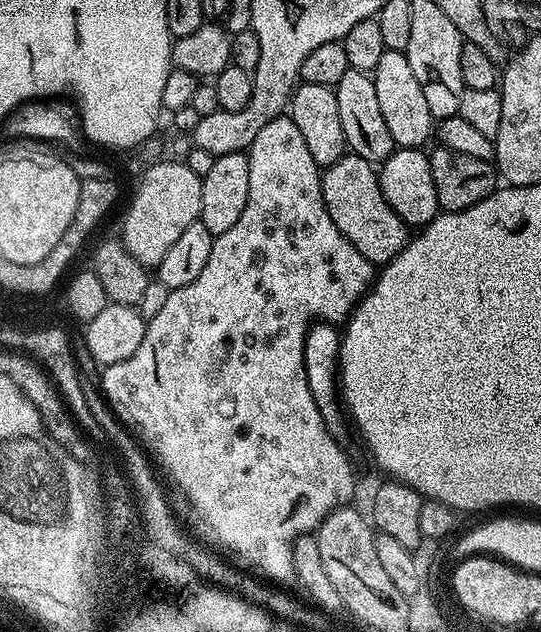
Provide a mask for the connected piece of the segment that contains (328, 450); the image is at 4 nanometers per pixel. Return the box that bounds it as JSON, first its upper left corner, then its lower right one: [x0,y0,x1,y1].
[101,114,375,586]

